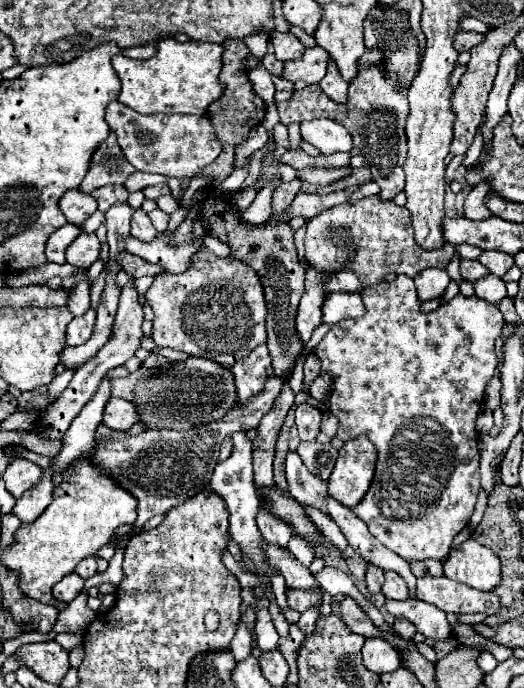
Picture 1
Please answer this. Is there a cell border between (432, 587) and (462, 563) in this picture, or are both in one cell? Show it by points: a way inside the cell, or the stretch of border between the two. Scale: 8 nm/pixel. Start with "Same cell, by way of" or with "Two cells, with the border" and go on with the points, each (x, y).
Two cells, with the border (444, 575), (446, 578), (466, 584), (466, 586), (471, 586), (484, 592), (493, 592)

